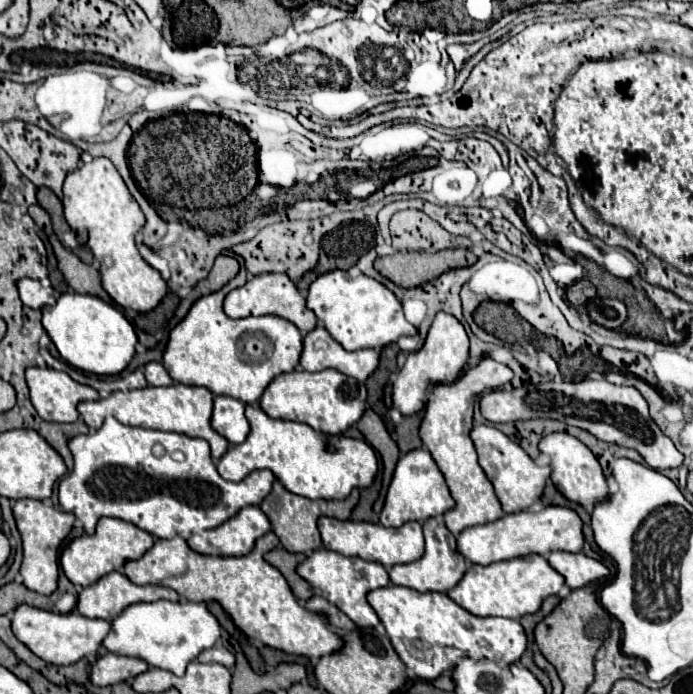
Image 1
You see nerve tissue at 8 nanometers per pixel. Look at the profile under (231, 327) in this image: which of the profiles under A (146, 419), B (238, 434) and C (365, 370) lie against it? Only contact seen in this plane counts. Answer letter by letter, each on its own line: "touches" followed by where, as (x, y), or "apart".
A: touches (196, 385)
B: touches (232, 397)
C: touches (301, 350)

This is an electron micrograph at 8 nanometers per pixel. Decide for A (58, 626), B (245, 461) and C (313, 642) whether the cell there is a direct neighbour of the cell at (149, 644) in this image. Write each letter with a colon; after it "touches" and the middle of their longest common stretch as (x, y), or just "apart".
A: touches (106, 635)
B: apart
C: touches (194, 601)

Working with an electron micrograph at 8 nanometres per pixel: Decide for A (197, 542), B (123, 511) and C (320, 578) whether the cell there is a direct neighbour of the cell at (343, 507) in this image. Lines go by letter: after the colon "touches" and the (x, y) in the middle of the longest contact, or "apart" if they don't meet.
A: touches (267, 516)
B: touches (268, 493)
C: touches (314, 549)

